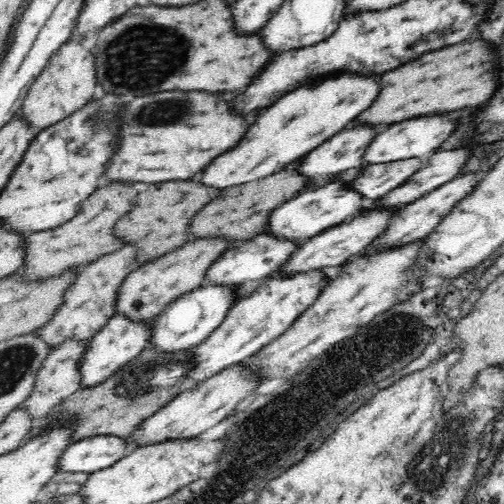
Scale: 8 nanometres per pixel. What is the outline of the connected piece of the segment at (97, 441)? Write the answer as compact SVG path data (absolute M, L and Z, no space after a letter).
M98 435L70 443L58 458L58 473L92 474L122 460L126 450L124 439L114 435Z

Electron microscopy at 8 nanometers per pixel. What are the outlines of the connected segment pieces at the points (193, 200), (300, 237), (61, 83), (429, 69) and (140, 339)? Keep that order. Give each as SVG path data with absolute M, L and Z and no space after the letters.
M190 180L149 184L148 190L137 194L134 208L114 224L112 235L120 239L123 245L136 247L134 252L136 266L149 263L190 241L186 231L190 218L205 204L220 196L220 191Z
M349 168L348 170L341 172L331 183L326 183L320 188L314 190L302 190L292 199L280 204L272 210L268 218L268 229L266 229L268 235L274 235L276 239L282 239L282 241L292 241L294 243L298 243L306 241L330 227L339 225L340 223L344 223L351 218L354 218L354 216L360 213L360 208L367 205L366 200L364 200L362 195L358 194L358 191L354 191L348 187L350 180L354 180L354 178L358 176L358 172L360 172L359 168Z
M79 36L71 38L51 57L49 64L33 82L19 111L18 117L37 135L42 129L52 126L80 110L91 100L96 90L94 55L82 48Z
M474 40L468 44L454 44L450 48L442 48L432 54L428 52L424 58L426 58L424 66L420 66L418 62L410 62L408 66L404 64L392 72L386 72L380 78L378 100L374 100L374 104L366 108L356 120L379 129L385 128L386 124L404 122L406 118L410 120L426 114L446 114L466 106L478 108L486 100L490 100L490 96L498 88L496 56L482 40Z
M114 315L90 340L80 356L78 371L80 371L80 389L87 389L102 384L117 370L125 366L133 358L136 358L146 348L150 336L152 336L152 321L138 323L122 315Z

